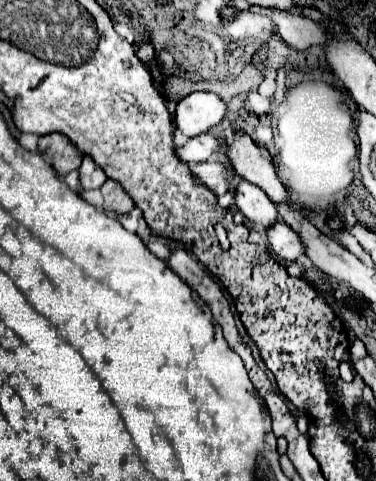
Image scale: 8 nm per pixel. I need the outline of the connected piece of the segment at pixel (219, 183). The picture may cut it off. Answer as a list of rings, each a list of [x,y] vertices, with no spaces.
[[[204,162],[198,164],[192,170],[192,176],[196,176],[198,182],[202,182],[202,186],[206,186],[208,190],[212,190],[216,196],[222,196],[228,192],[230,182],[228,182],[228,172],[222,164],[218,162]]]

